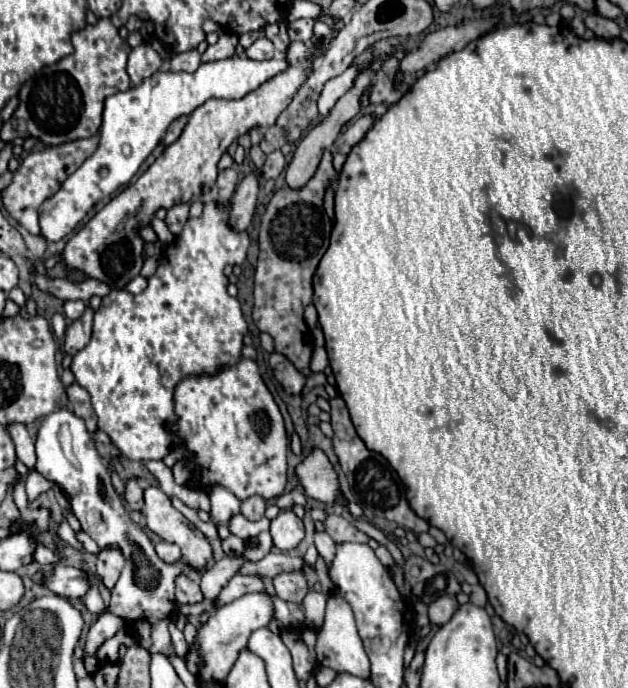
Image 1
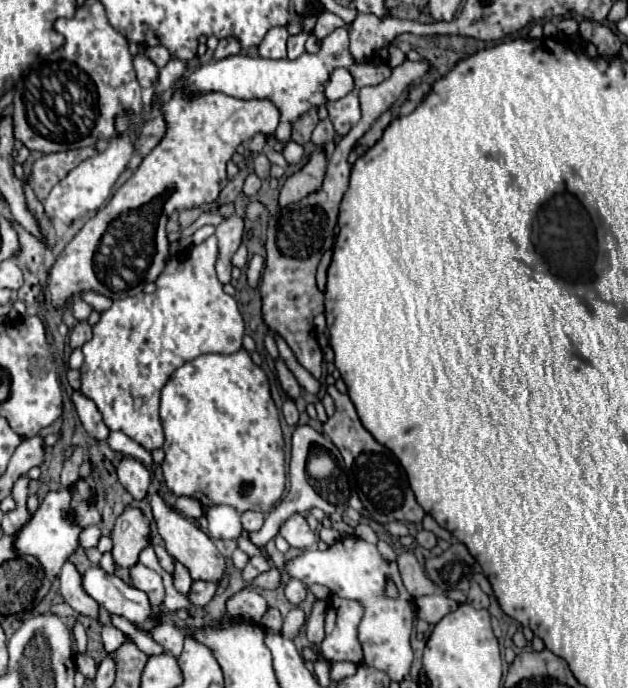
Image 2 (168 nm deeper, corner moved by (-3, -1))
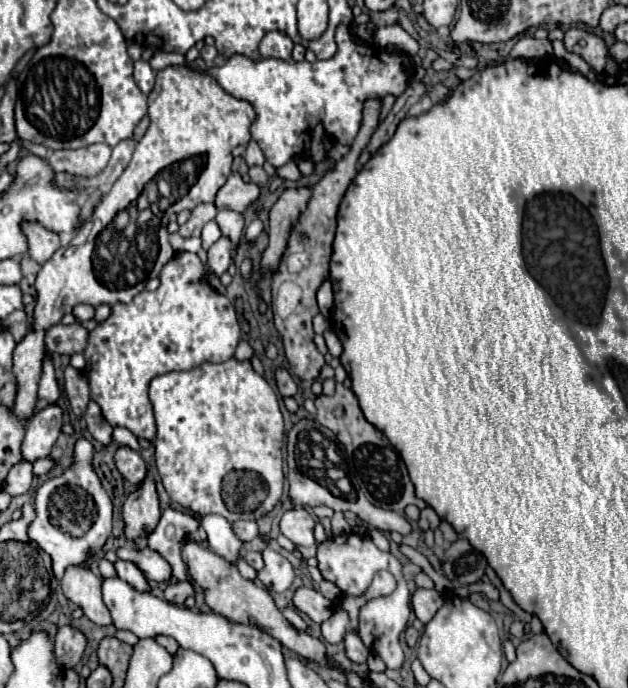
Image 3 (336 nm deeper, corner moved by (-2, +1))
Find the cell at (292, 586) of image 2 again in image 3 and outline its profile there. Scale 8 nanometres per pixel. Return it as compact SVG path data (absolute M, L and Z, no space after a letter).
M301 586L295 596L293 596L293 602L295 602L295 608L305 612L313 622L321 624L325 622L331 614L333 614L333 604L331 600L327 600L321 592L313 590L313 588L305 588Z

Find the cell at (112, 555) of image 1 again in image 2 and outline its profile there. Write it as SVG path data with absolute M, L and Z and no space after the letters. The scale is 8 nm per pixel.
M128 506L116 520L114 530L110 534L112 538L112 556L114 564L118 568L130 568L138 562L138 554L146 546L146 540L150 536L148 520L138 508Z

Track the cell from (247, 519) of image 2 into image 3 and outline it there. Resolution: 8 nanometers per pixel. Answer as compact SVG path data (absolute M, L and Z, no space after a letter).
M239 520L233 522L233 532L241 542L251 542L259 532L257 532L257 522L255 520Z

